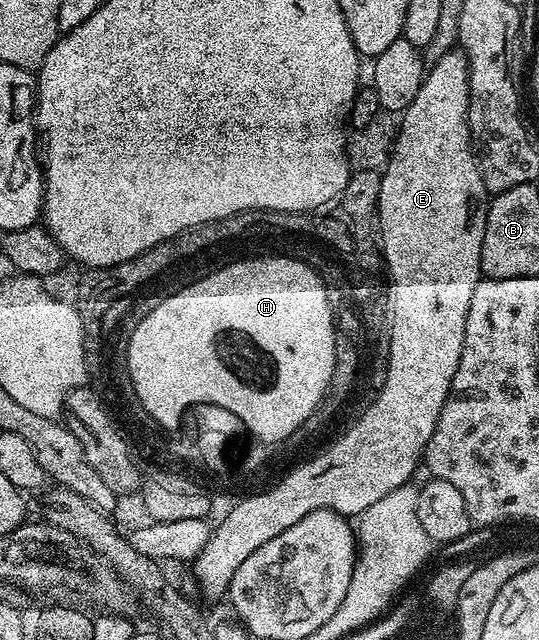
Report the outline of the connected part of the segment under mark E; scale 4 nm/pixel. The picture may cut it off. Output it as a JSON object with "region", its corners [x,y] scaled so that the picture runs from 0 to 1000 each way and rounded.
{"region":[[[831,78],[824,81],[813,97],[790,108],[785,127],[781,128],[781,141],[774,141],[774,153],[766,153],[766,159],[759,159],[759,166],[744,177],[742,188],[748,189],[740,194],[740,206],[737,200],[737,205],[731,208],[729,223],[724,227],[722,242],[707,269],[701,319],[703,378],[707,383],[707,406],[714,416],[718,411],[718,425],[725,430],[727,444],[725,475],[722,473],[725,548],[718,559],[718,589],[712,591],[711,600],[714,609],[692,619],[692,623],[686,627],[690,631],[668,647],[666,658],[638,681],[625,683],[609,700],[605,695],[605,698],[592,705],[584,722],[540,731],[503,763],[443,783],[419,803],[406,822],[403,819],[393,827],[391,838],[384,844],[380,855],[375,856],[375,863],[358,877],[365,909],[388,936],[406,938],[412,934],[414,938],[417,927],[429,916],[430,900],[440,894],[440,888],[447,884],[447,878],[455,878],[455,873],[462,872],[462,867],[488,853],[492,847],[499,847],[514,834],[521,834],[523,830],[549,820],[560,809],[566,809],[568,803],[577,803],[584,798],[618,798],[642,809],[662,809],[677,797],[685,797],[685,791],[692,791],[692,784],[699,784],[699,778],[714,778],[714,772],[722,772],[722,766],[737,766],[737,759],[757,755],[764,748],[763,742],[768,741],[770,730],[776,725],[779,730],[792,705],[792,692],[803,684],[803,675],[818,653],[818,641],[826,634],[831,616],[837,613],[840,584],[848,584],[848,572],[855,566],[855,541],[863,534],[863,497],[870,491],[870,472],[878,472],[878,453],[889,445],[892,436],[889,422],[892,416],[892,378],[900,372],[900,341],[904,339],[907,302],[904,292],[896,289],[896,280],[889,270],[889,253],[874,222],[874,205],[866,189],[868,178],[870,116],[866,114],[866,91],[859,86],[857,80]]]}

